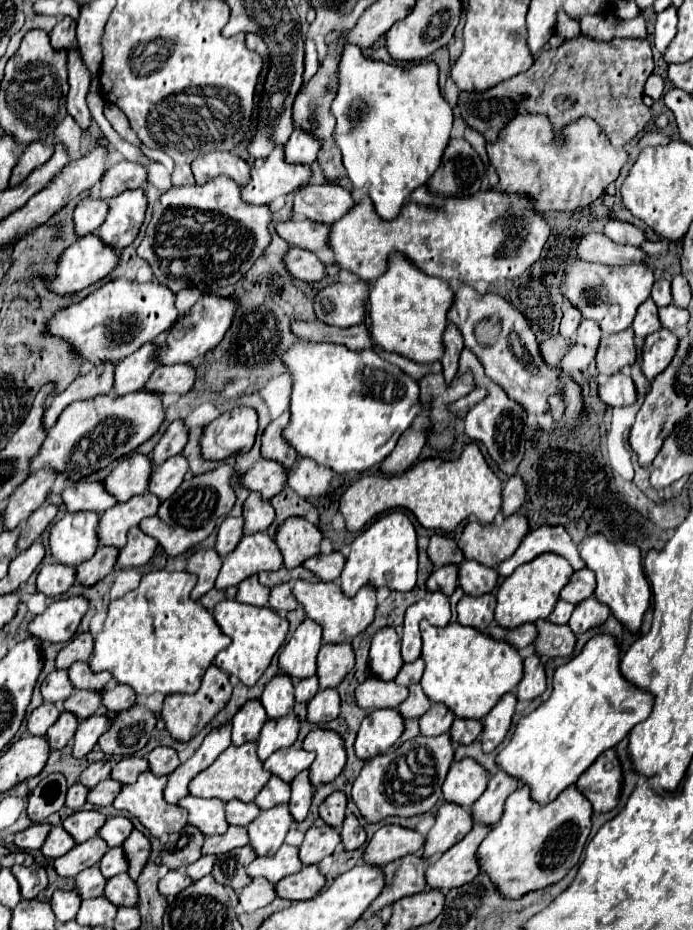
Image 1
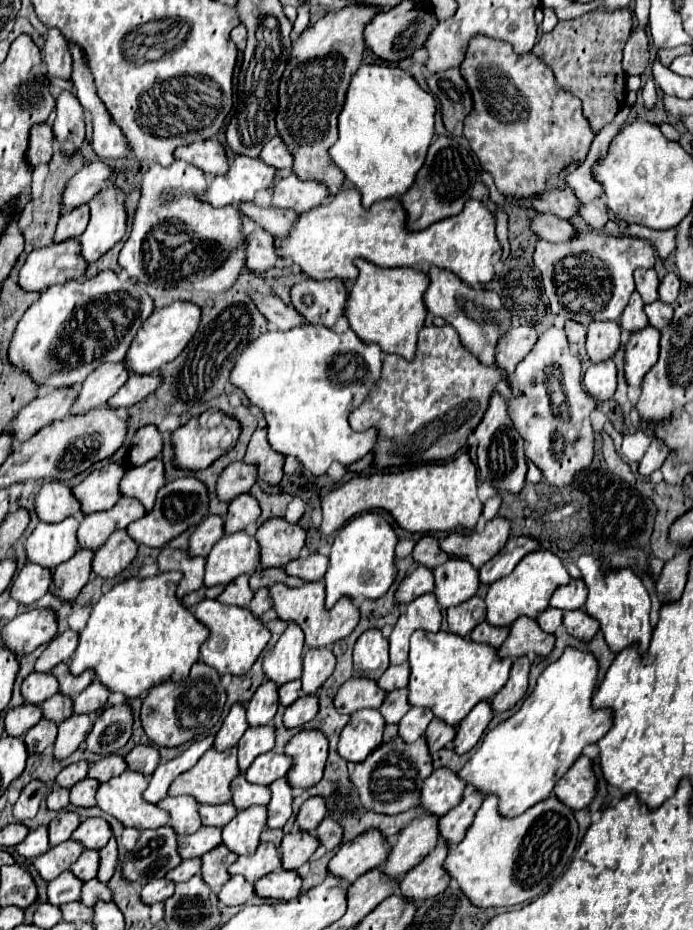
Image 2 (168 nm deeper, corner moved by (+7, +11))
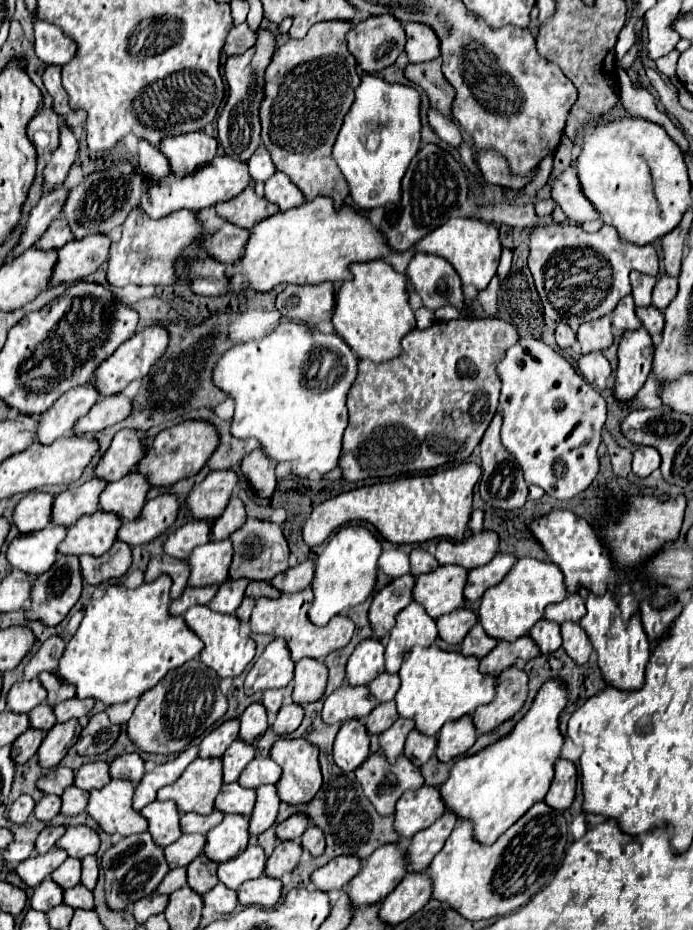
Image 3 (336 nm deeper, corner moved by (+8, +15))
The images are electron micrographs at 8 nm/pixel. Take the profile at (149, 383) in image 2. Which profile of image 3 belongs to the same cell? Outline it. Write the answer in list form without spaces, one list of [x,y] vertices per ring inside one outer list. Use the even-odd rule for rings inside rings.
[[[117,394],[117,396],[107,396],[107,398],[99,398],[95,402],[95,406],[89,410],[87,416],[83,416],[75,428],[71,430],[71,434],[81,434],[81,436],[95,436],[99,430],[113,426],[117,422],[121,422],[123,418],[127,418],[131,414],[131,404],[133,400],[127,398],[125,394]]]

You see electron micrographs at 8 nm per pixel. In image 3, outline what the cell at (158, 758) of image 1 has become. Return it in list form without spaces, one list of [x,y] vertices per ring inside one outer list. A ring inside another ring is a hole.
[[[123,754],[111,762],[111,778],[129,778],[135,784],[143,778],[143,758],[139,754]]]

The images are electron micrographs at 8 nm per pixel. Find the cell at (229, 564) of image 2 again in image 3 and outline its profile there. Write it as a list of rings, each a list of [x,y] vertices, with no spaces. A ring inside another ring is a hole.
[[[229,538],[197,546],[189,556],[191,566],[189,586],[223,584],[229,578],[231,560],[233,560],[233,542]]]

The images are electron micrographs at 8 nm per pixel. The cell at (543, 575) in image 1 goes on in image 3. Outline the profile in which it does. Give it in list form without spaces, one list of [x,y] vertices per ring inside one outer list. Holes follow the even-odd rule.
[[[517,560],[511,572],[493,588],[489,588],[479,606],[479,622],[485,632],[497,640],[513,642],[519,636],[527,634],[529,628],[543,618],[545,606],[561,602],[565,598],[565,584],[561,570],[553,562],[541,560]]]

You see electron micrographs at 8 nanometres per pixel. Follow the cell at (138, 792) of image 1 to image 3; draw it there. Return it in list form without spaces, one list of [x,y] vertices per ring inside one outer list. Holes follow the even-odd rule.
[[[111,780],[105,788],[91,792],[87,812],[109,834],[137,834],[145,832],[145,818],[133,808],[135,784],[129,780]]]

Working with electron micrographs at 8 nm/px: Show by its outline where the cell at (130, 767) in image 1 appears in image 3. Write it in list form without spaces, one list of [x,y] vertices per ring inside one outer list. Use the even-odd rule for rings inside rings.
[[[91,762],[91,764],[85,764],[75,774],[75,784],[79,788],[83,788],[83,790],[103,788],[109,780],[111,780],[111,776],[109,776],[109,764],[107,762]]]

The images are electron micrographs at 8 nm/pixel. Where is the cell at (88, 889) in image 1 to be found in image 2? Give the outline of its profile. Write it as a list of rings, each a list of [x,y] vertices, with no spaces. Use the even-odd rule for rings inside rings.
[[[66,870],[48,882],[48,904],[60,906],[66,902],[76,902],[80,890],[82,890],[82,882],[74,880],[74,876],[70,876],[70,872]]]

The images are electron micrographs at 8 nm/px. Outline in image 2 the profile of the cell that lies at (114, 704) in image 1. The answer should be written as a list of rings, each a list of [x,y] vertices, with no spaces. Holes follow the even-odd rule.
[[[92,682],[86,690],[82,690],[74,698],[74,702],[72,702],[74,704],[74,714],[92,714],[96,710],[102,710],[108,696],[110,696],[110,692],[106,692],[106,688]]]

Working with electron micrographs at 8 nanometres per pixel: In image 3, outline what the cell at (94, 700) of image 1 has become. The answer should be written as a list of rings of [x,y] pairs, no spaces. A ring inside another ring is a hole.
[[[41,704],[41,706],[33,708],[29,712],[29,720],[31,720],[31,726],[39,728],[39,730],[51,730],[57,722],[57,718],[53,716],[53,706],[49,706],[49,704]]]

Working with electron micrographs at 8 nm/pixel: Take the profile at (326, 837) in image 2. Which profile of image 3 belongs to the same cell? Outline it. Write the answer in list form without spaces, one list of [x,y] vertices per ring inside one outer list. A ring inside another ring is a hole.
[[[311,824],[303,836],[301,836],[301,846],[305,850],[309,850],[313,856],[319,856],[325,852],[325,834],[321,832],[321,828],[317,828],[315,824]]]

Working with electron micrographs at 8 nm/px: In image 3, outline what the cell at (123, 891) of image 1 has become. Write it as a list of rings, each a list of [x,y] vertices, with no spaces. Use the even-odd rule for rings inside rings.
[[[77,884],[77,888],[69,888],[65,890],[65,904],[73,906],[73,908],[85,908],[91,910],[93,904],[93,892],[89,888],[85,888],[83,884]]]

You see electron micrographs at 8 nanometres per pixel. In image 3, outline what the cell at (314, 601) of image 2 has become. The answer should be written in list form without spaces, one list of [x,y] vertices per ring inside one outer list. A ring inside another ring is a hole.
[[[305,588],[301,592],[293,592],[293,594],[281,594],[277,600],[259,598],[255,604],[255,610],[251,614],[251,630],[285,638],[287,646],[291,650],[293,662],[299,662],[305,656],[325,658],[329,652],[343,648],[351,640],[355,624],[349,616],[337,614],[337,616],[333,616],[333,620],[329,620],[327,626],[315,626],[307,614],[311,604],[313,604],[313,590],[311,588]]]

